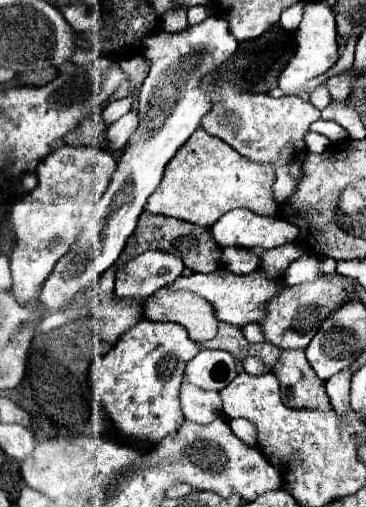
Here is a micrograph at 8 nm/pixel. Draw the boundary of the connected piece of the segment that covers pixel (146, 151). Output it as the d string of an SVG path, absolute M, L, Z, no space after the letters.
M207 17L205 21L191 25L179 33L169 33L169 31L155 31L153 35L143 39L143 55L147 57L151 69L149 75L139 91L139 127L133 133L133 137L129 139L129 145L119 161L119 169L113 175L113 181L109 185L109 189L105 191L105 195L101 197L101 201L95 207L93 219L85 225L85 229L81 231L81 235L77 237L77 241L71 245L71 251L67 251L55 265L53 273L49 275L49 279L43 285L41 291L41 309L45 309L47 313L57 311L65 301L69 301L77 291L83 291L85 287L89 287L91 283L95 283L105 269L109 269L117 257L121 255L121 251L125 249L125 243L129 239L129 235L135 231L137 219L143 213L145 201L149 199L149 195L157 189L157 185L161 183L165 165L173 159L173 155L179 151L179 147L195 133L195 129L201 127L201 119L209 113L209 109L213 107L213 101L209 97L209 93L203 89L203 79L209 77L209 73L213 73L213 69L221 67L223 63L227 63L233 53L237 51L237 39L233 37L233 33L229 31L229 25L225 19L221 17Z

